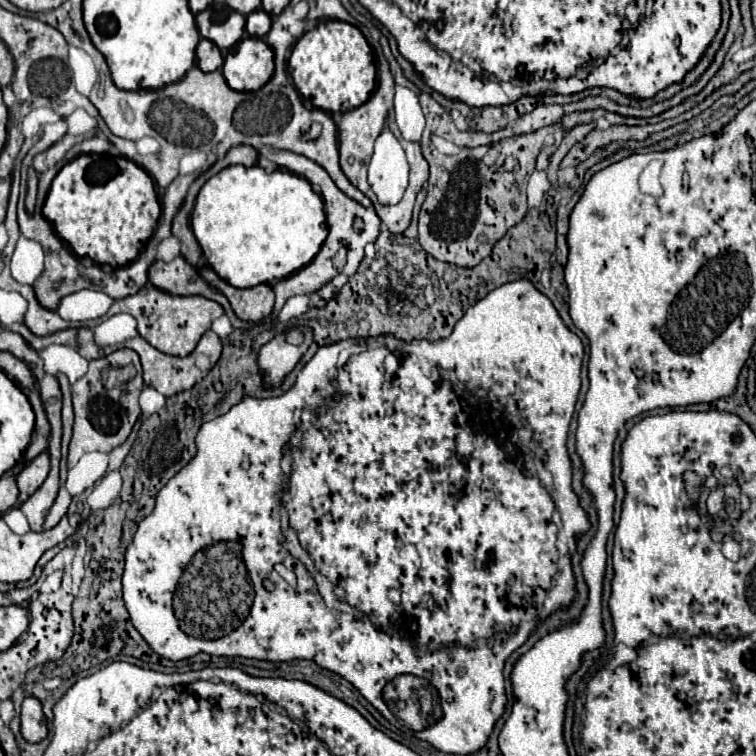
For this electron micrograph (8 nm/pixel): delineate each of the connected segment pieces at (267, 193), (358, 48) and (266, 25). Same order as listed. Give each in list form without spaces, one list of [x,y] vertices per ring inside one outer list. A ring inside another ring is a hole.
[[[227,166],[219,174],[211,176],[197,196],[191,214],[191,228],[211,268],[235,288],[271,284],[291,276],[295,270],[301,270],[315,258],[329,234],[323,200],[317,192],[313,192],[311,184],[289,170],[265,172],[261,166]]]
[[[325,20],[305,32],[289,58],[289,72],[303,98],[327,112],[347,112],[365,104],[375,88],[377,66],[359,28],[341,20]]]
[[[259,8],[259,10],[255,10],[255,12],[251,12],[251,14],[247,16],[247,32],[249,32],[251,36],[263,38],[263,36],[269,32],[271,22],[273,22],[271,16],[267,16],[267,12],[263,12],[263,8]]]

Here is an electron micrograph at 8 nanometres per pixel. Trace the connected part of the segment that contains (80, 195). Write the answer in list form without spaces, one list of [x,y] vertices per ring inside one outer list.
[[[83,154],[65,164],[53,178],[49,196],[43,206],[43,214],[47,220],[53,222],[57,234],[71,246],[77,256],[91,258],[97,264],[125,266],[139,256],[141,248],[151,238],[155,224],[161,216],[161,202],[155,192],[153,178],[135,162],[115,154]]]

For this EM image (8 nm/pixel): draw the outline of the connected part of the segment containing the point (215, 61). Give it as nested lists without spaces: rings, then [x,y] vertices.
[[[201,40],[197,46],[197,64],[203,72],[213,72],[217,66],[223,66],[221,50],[211,44],[211,40]]]

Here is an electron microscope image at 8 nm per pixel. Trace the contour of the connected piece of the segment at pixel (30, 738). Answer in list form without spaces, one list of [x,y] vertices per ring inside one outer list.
[[[35,696],[25,698],[21,708],[21,734],[27,742],[41,742],[47,736],[47,720]]]

